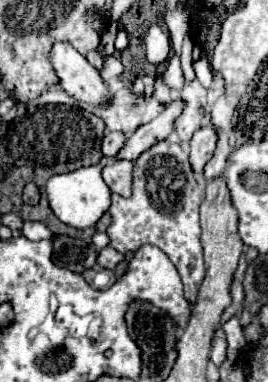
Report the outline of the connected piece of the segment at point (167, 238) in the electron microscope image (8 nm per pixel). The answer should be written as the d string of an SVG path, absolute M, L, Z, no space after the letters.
M157 142L135 160L133 170L133 194L129 198L111 196L111 226L107 228L109 246L117 252L135 252L143 244L159 246L175 264L181 282L185 286L185 298L193 304L197 300L197 288L201 286L203 250L201 250L201 224L199 204L203 200L203 188L191 170L189 156L177 142Z

